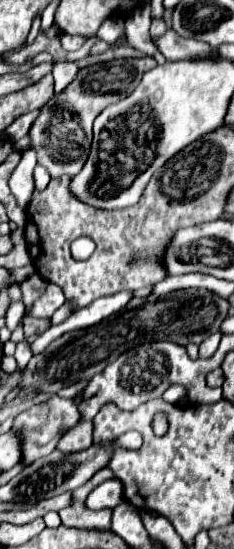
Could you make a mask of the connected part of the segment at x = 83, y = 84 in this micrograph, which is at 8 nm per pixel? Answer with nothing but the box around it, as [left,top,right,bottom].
[30,56,156,178]

